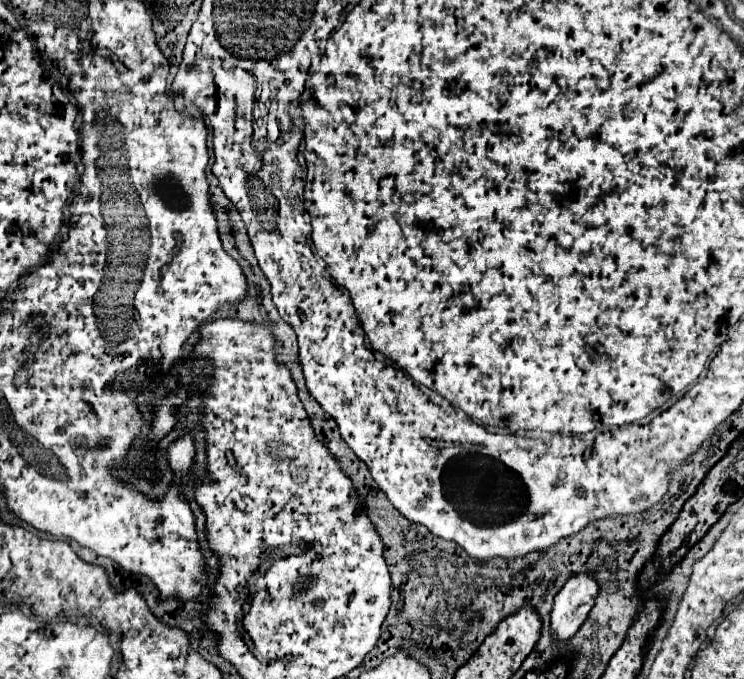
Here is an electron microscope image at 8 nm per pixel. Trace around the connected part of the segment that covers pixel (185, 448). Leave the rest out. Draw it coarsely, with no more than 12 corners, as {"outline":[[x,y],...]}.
{"outline":[[185,436],[167,450],[167,460],[177,478],[193,466],[191,436]]}

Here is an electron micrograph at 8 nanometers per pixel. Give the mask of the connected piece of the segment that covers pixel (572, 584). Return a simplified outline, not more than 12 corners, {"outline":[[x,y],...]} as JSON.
{"outline":[[579,574],[555,596],[551,632],[569,640],[591,612],[599,584]]}

